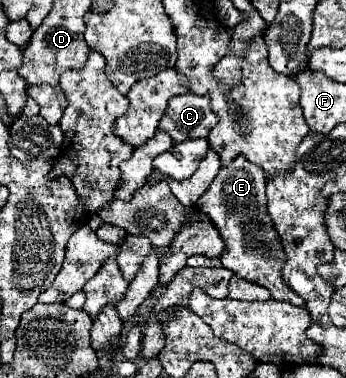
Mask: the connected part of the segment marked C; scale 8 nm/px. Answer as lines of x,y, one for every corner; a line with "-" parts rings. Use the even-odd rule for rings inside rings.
185,93
169,101
169,107
159,123
159,129
169,133
175,143
207,137
217,125
217,115
213,115
209,97

